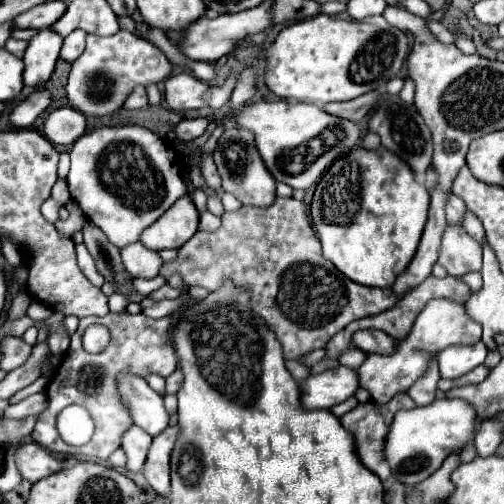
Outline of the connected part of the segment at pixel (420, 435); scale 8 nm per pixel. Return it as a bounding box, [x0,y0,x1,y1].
[387,398,477,486]

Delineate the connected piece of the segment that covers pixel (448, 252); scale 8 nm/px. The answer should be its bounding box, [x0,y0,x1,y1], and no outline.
[437,224,481,276]

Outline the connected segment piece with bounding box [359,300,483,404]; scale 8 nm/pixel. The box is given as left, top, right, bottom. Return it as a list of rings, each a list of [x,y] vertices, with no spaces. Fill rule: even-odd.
[[[449,300],[427,302],[425,310],[421,310],[421,314],[417,316],[413,330],[409,332],[409,338],[399,340],[393,354],[389,356],[367,354],[365,362],[359,368],[361,386],[371,392],[371,400],[375,404],[385,404],[389,402],[389,398],[407,392],[427,372],[429,362],[437,360],[439,350],[451,344],[477,344],[481,340],[481,332],[483,332],[481,324],[473,322],[469,314],[465,314],[465,304]]]

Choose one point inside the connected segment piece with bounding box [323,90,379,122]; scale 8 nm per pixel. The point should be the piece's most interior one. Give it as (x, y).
(354, 110)

